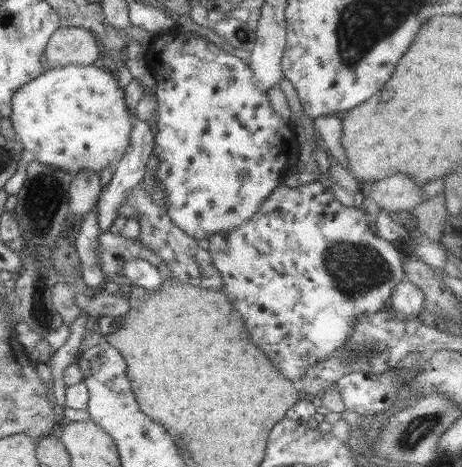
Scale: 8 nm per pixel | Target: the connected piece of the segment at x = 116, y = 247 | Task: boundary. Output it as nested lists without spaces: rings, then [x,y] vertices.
[[[102,233],[98,237],[98,258],[100,271],[104,276],[104,283],[122,280],[124,261],[126,259],[144,259],[160,269],[162,259],[158,258],[150,249],[143,247],[140,241],[126,240],[124,237],[114,236],[112,233]]]

